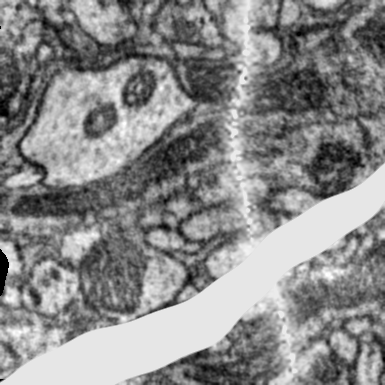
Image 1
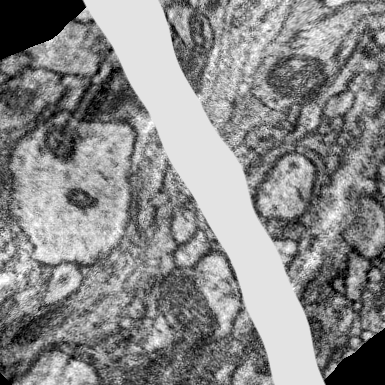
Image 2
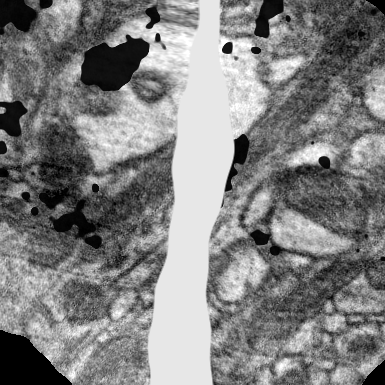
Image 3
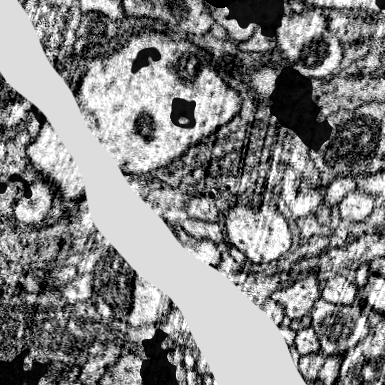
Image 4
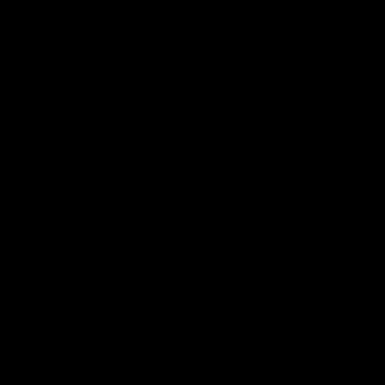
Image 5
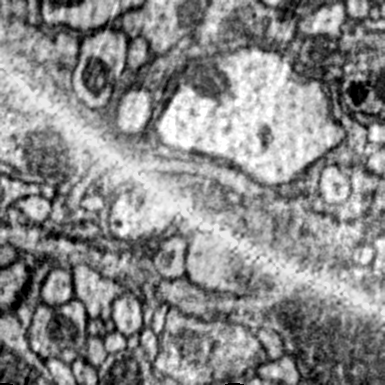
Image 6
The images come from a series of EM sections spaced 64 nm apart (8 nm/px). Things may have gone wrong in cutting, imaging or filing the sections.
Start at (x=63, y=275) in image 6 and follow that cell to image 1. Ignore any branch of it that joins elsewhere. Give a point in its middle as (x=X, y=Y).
(x=347, y=348)

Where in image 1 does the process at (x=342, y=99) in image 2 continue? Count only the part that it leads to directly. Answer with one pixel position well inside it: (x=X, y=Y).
(x=290, y=201)

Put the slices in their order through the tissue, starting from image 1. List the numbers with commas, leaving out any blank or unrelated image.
1, 3, 2, 4, 6

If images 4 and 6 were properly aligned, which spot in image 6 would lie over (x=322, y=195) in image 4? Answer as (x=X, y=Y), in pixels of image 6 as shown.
(x=73, y=198)

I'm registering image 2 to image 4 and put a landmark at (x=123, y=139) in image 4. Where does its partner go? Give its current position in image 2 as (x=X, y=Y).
(x=81, y=220)

